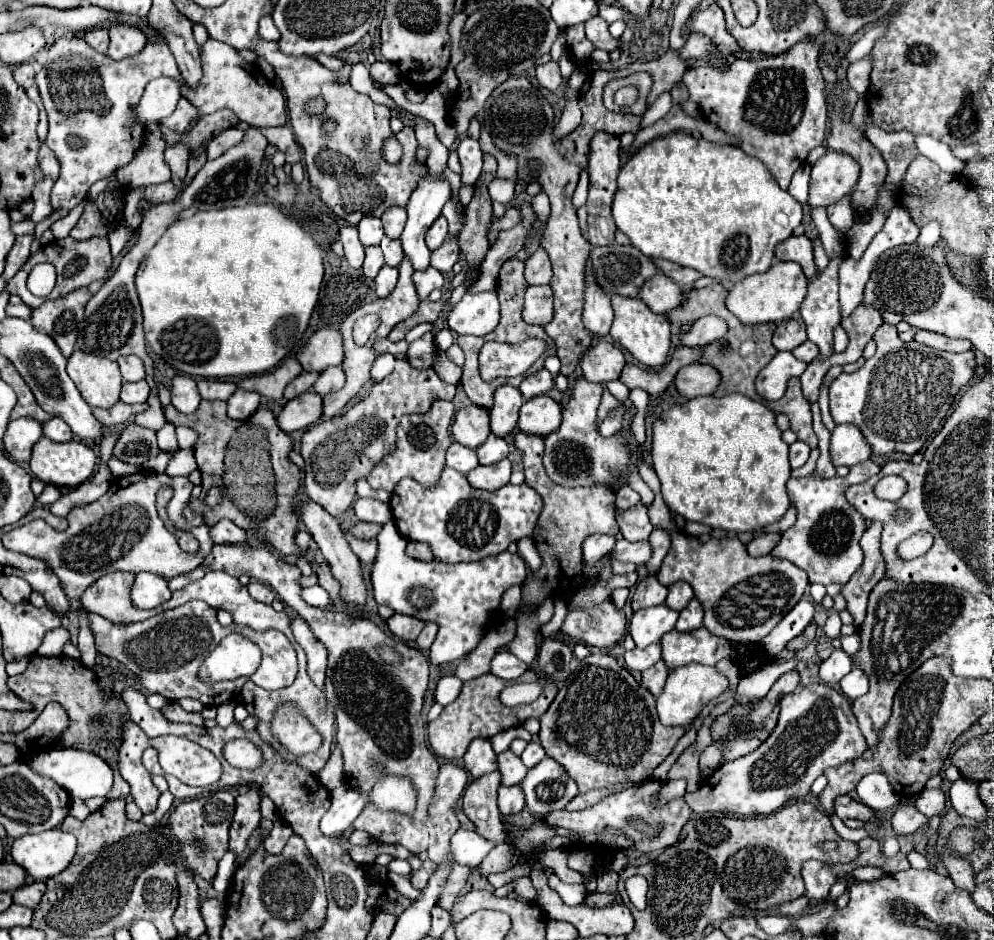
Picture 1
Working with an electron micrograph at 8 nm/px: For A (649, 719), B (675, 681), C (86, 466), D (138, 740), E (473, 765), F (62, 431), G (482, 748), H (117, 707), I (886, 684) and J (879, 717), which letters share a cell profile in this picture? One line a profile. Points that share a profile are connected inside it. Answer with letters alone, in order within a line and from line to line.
A
B
C
D
E G
F
H
I J

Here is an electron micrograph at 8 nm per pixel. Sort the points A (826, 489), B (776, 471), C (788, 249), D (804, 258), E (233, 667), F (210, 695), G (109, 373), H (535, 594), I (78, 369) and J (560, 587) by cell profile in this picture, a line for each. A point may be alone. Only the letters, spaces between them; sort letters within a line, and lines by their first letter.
A
B
C D
E
F
G I
H J

